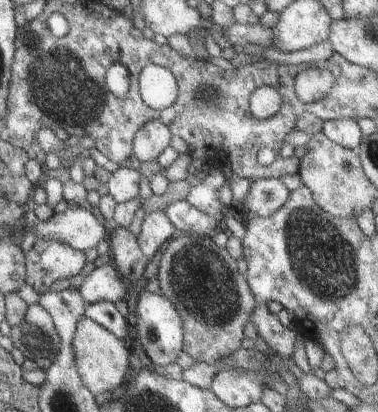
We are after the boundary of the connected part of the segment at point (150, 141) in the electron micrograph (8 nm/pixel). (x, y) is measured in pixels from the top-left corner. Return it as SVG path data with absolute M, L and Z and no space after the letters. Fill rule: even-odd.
M148 120L132 138L132 154L139 162L156 160L168 147L172 134L164 124L159 121Z

